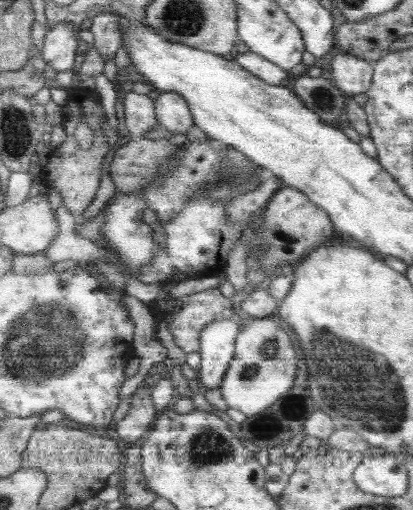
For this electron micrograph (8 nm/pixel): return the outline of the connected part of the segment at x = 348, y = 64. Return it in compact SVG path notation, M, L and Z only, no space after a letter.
M335 54L329 63L331 82L348 98L366 93L372 82L374 64L371 60L349 54Z

